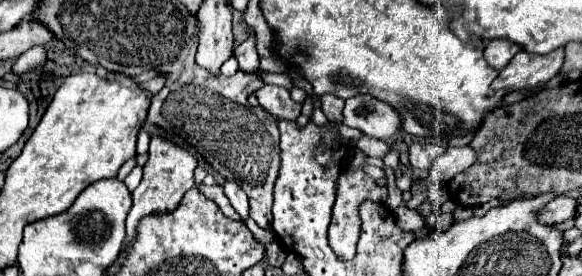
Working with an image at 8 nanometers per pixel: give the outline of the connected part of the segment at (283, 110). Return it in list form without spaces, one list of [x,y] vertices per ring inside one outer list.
[[[266,84],[256,92],[256,96],[258,96],[258,102],[262,108],[266,108],[268,112],[272,112],[274,116],[278,116],[282,120],[296,120],[302,112],[302,104],[292,100],[290,92],[282,86]]]

